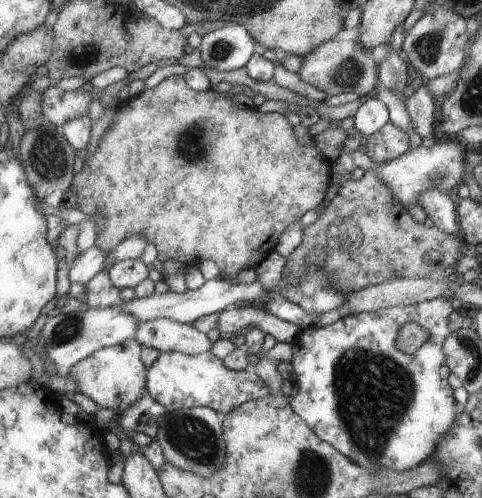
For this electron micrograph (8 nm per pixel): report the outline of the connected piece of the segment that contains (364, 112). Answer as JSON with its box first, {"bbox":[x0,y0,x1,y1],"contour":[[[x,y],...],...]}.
{"bbox":[352,94,387,136],"contour":[[[372,94],[362,99],[361,106],[353,114],[352,128],[367,136],[379,131],[387,122],[387,108]]]}

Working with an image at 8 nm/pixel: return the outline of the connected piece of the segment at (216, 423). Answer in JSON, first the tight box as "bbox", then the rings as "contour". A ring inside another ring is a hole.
{"bbox":[153,407,226,479],"contour":[[[190,407],[189,409],[173,410],[165,412],[157,420],[156,433],[153,434],[164,462],[169,462],[171,468],[179,468],[183,472],[193,472],[202,479],[216,471],[223,469],[226,445],[223,436],[224,416],[214,412],[208,407]]]}

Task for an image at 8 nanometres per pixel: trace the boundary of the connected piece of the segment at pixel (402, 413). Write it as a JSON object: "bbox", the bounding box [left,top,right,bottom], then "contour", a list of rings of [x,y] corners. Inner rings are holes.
{"bbox":[289,298,455,472],"contour":[[[433,298],[419,304],[406,306],[393,306],[385,309],[378,309],[369,313],[360,313],[357,315],[348,315],[323,327],[307,326],[303,327],[301,332],[295,336],[295,340],[289,343],[291,346],[291,375],[290,380],[297,385],[297,394],[289,398],[293,413],[305,422],[305,425],[316,434],[320,440],[332,445],[340,454],[347,457],[348,460],[360,465],[361,468],[368,469],[369,472],[377,472],[381,468],[385,470],[393,470],[393,472],[402,472],[407,468],[417,467],[417,464],[424,463],[436,451],[437,444],[447,435],[449,428],[455,423],[455,400],[451,396],[451,386],[447,384],[447,376],[449,376],[449,368],[445,366],[445,356],[441,352],[441,342],[447,338],[447,334],[451,330],[447,328],[447,316],[451,314],[451,304],[447,298]],[[405,322],[417,324],[419,328],[423,328],[429,336],[427,340],[413,352],[413,354],[403,354],[395,348],[395,336],[399,332],[399,328]]]}

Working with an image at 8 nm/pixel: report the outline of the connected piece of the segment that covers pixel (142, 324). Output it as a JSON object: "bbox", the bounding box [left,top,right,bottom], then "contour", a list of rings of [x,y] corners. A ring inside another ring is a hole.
{"bbox":[134,318,213,354],"contour":[[[165,318],[139,321],[134,340],[141,346],[156,349],[159,353],[178,351],[200,354],[213,344],[205,333],[197,332],[191,324],[173,322]]]}

